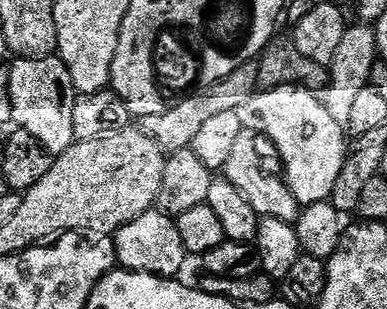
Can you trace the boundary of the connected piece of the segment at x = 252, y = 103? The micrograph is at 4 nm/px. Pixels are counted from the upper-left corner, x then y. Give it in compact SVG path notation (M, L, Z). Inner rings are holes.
M286 84L256 93L246 103L246 110L246 125L260 135L263 133L275 145L275 150L283 161L282 173L286 184L299 201L300 207L328 201L346 162L349 138L345 133L344 123L333 120L333 116L329 114L326 101L310 88Z

